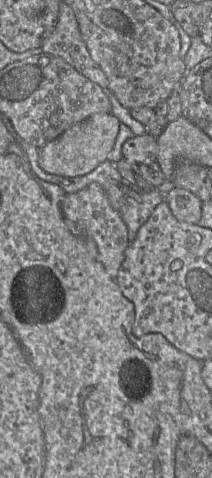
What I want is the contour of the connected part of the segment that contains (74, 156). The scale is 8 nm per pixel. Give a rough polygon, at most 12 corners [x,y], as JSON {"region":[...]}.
{"region":[[96,113],[39,148],[47,173],[78,177],[107,161],[120,123]]}

